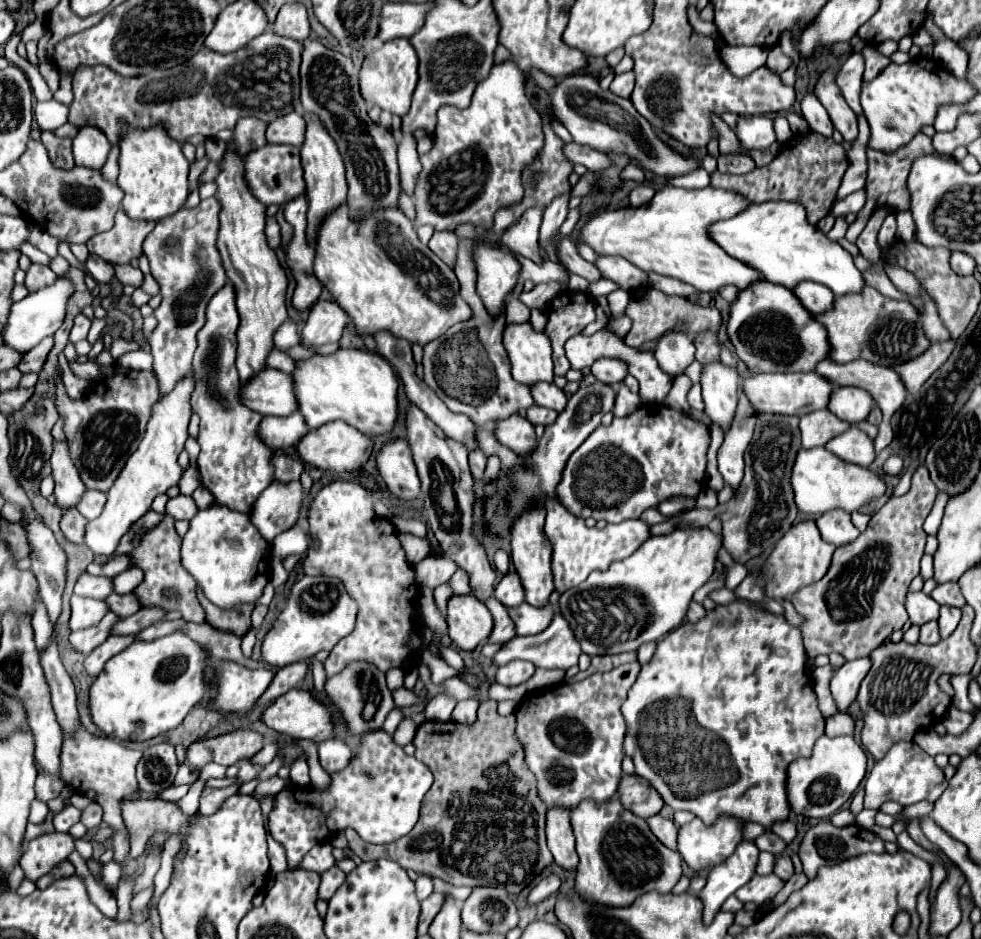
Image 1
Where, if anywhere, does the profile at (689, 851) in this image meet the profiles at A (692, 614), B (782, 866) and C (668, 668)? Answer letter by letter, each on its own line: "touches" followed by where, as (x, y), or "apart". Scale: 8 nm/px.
A: apart
B: apart
C: touches (717, 817)

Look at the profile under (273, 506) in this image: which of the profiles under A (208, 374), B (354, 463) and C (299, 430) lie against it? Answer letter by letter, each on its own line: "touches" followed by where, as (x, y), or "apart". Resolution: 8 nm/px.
A: touches (258, 496)
B: apart
C: apart

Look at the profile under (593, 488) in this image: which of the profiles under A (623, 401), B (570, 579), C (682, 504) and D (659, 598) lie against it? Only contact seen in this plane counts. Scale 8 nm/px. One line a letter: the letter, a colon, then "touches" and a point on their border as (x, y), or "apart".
A: touches (628, 415)
B: touches (570, 510)
C: touches (676, 495)
D: apart

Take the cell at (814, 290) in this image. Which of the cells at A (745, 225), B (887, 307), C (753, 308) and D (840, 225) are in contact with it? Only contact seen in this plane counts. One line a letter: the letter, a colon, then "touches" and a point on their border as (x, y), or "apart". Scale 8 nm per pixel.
A: touches (816, 283)
B: touches (827, 311)
C: touches (802, 303)
D: apart

